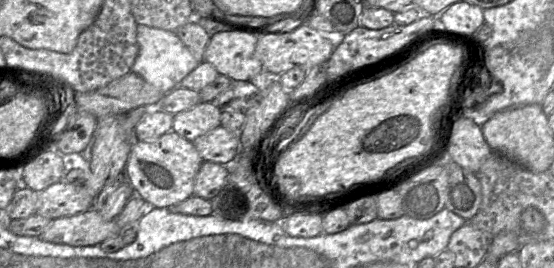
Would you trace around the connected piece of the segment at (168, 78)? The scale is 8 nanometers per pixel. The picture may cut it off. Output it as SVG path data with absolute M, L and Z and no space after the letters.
M141 24L137 26L137 42L138 55L131 71L141 76L163 93L168 93L180 86L181 81L201 62L172 31Z

